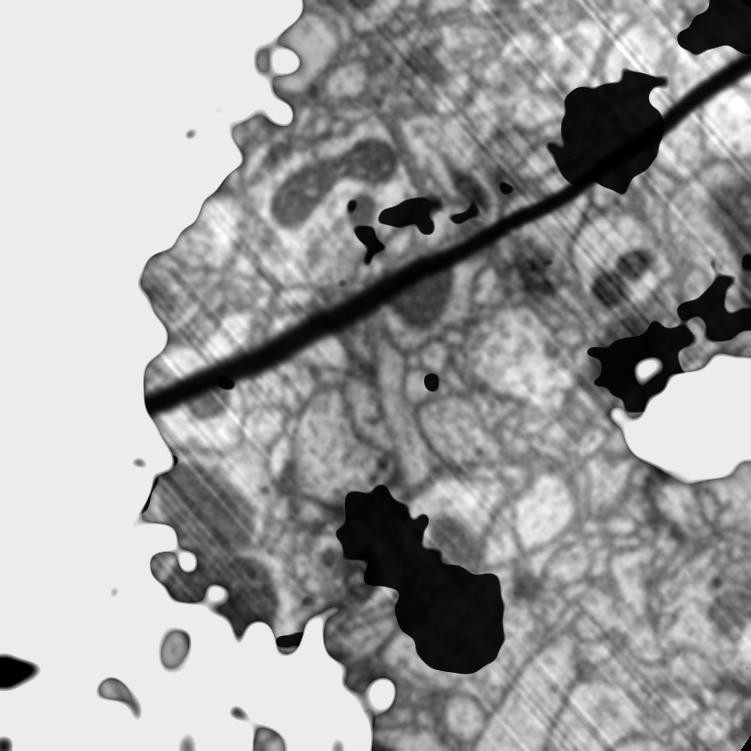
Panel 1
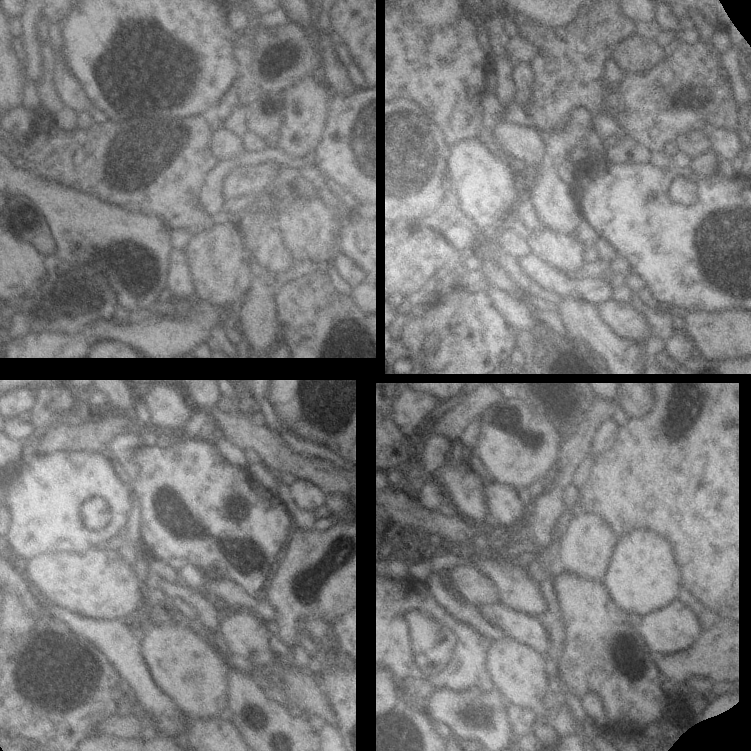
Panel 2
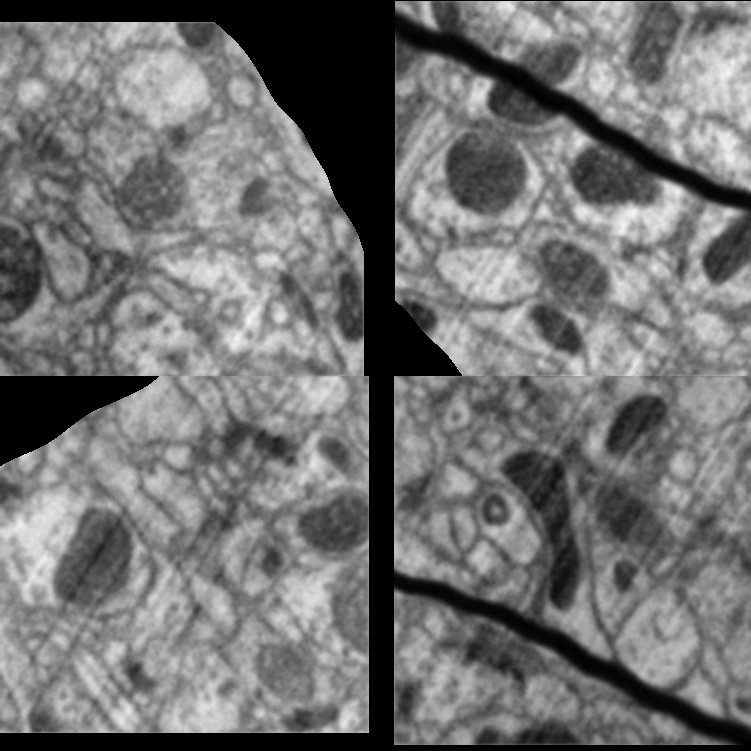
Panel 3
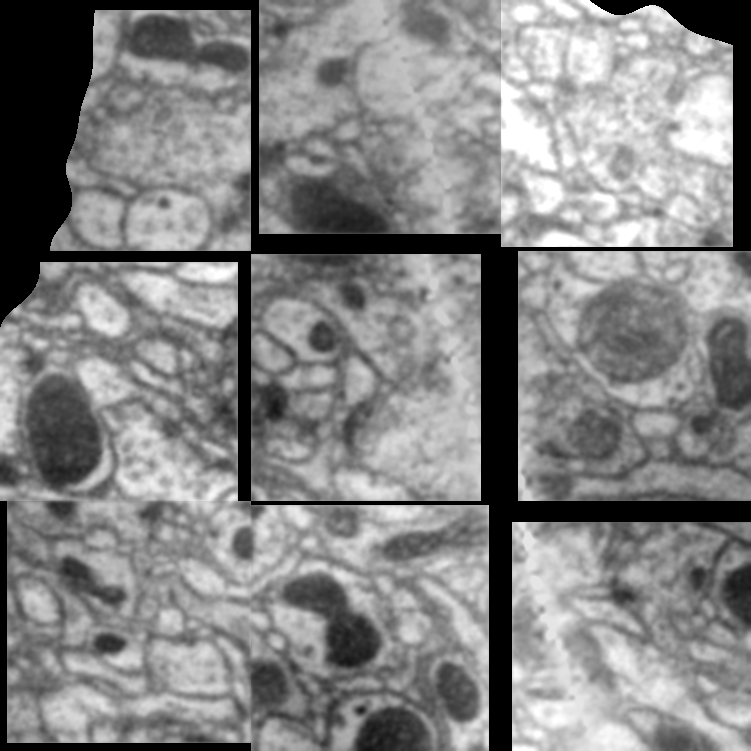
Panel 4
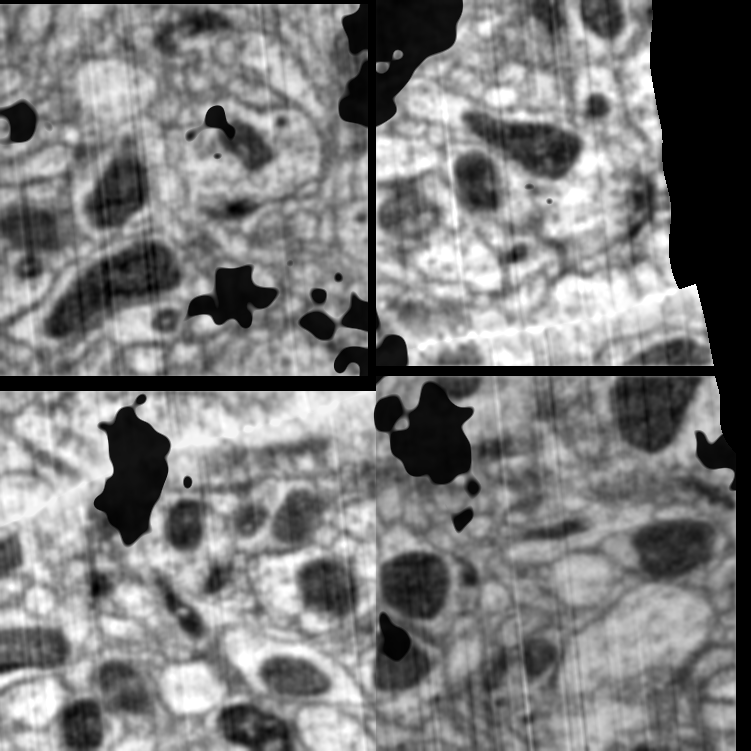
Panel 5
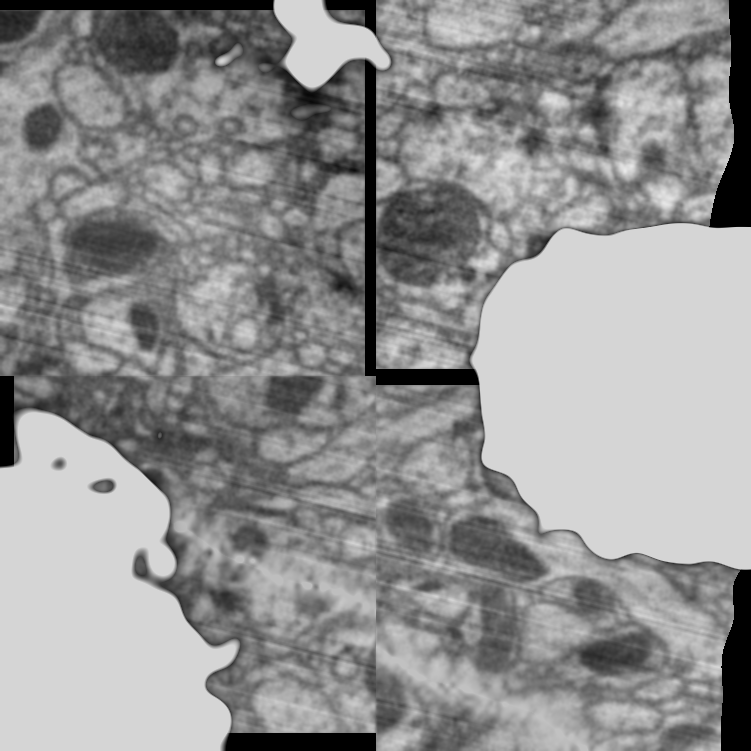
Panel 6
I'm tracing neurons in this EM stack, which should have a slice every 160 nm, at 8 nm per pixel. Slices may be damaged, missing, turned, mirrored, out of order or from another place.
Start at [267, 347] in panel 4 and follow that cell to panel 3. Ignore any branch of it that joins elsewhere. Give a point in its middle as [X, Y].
[482, 557]

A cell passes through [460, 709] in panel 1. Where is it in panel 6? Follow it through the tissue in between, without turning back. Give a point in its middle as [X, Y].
[556, 106]

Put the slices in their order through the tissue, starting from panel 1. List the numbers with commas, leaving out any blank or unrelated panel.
1, 2, 6, 4, 3, 5

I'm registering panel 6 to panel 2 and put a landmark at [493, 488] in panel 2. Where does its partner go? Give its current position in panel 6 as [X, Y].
[86, 355]

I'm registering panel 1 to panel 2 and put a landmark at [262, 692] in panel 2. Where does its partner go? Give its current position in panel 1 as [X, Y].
[379, 24]

